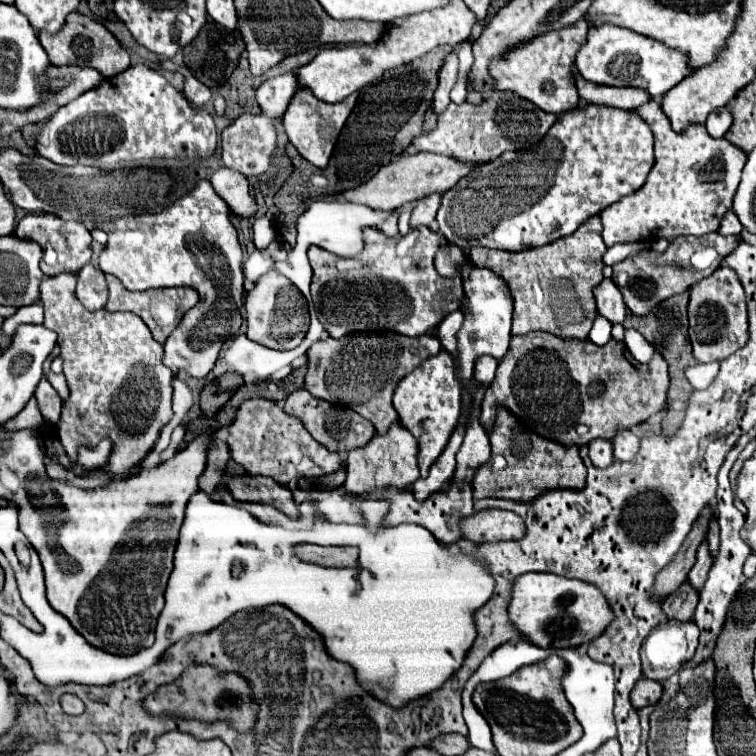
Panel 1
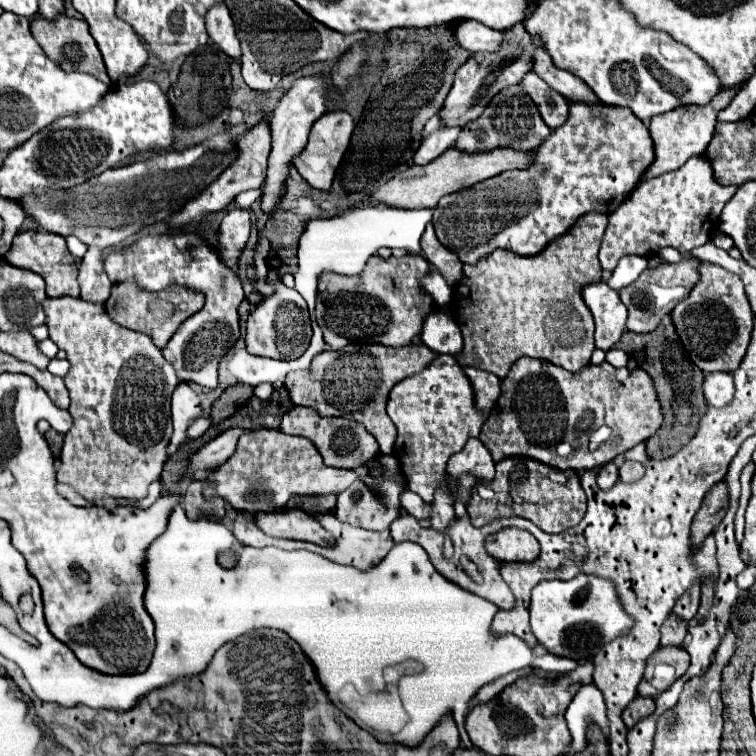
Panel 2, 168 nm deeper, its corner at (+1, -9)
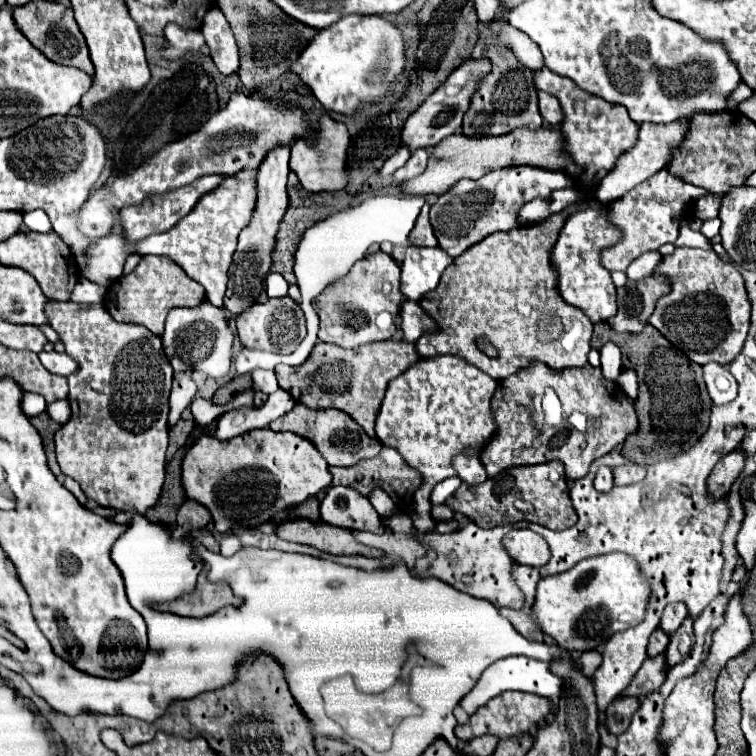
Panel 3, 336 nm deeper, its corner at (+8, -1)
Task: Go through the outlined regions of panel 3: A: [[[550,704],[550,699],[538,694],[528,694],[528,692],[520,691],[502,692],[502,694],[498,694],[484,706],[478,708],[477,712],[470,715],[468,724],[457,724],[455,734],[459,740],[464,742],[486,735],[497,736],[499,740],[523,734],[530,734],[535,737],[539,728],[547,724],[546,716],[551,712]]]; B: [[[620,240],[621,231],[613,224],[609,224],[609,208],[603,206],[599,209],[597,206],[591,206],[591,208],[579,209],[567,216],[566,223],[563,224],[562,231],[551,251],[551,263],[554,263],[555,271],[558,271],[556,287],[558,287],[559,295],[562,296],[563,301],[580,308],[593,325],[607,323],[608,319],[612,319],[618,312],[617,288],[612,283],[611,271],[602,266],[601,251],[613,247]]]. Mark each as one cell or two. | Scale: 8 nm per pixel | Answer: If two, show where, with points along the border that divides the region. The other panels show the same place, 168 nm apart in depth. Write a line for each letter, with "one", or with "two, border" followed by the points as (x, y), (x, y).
A: one
B: one

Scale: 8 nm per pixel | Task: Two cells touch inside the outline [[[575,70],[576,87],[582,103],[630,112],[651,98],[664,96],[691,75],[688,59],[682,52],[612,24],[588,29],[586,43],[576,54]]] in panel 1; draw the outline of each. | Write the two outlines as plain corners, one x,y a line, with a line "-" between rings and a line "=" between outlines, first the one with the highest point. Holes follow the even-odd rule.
612,24
591,26
588,29
586,43
576,54
575,70
586,82
612,87
641,88
648,91
653,99
664,96
691,75
688,59
682,52
=
577,71
575,76
578,93
585,104
604,105
633,112
651,99
648,91
641,88
595,85
586,82

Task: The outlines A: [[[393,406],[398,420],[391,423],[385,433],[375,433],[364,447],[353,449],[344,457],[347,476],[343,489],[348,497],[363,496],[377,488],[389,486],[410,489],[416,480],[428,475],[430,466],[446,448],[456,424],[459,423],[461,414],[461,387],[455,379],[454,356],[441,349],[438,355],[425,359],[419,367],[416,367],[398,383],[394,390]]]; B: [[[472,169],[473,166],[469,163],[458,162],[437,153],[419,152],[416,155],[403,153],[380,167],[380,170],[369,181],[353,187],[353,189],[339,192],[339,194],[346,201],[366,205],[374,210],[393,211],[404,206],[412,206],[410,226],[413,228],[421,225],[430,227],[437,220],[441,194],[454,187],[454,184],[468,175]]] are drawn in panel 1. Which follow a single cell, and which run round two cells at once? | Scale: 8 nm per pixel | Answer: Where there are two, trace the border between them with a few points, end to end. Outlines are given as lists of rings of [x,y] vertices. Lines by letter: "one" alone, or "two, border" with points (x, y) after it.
A: two, border (398, 419), (417, 442), (417, 466), (420, 477)
B: two, border (440, 194), (431, 192), (418, 198), (412, 205)

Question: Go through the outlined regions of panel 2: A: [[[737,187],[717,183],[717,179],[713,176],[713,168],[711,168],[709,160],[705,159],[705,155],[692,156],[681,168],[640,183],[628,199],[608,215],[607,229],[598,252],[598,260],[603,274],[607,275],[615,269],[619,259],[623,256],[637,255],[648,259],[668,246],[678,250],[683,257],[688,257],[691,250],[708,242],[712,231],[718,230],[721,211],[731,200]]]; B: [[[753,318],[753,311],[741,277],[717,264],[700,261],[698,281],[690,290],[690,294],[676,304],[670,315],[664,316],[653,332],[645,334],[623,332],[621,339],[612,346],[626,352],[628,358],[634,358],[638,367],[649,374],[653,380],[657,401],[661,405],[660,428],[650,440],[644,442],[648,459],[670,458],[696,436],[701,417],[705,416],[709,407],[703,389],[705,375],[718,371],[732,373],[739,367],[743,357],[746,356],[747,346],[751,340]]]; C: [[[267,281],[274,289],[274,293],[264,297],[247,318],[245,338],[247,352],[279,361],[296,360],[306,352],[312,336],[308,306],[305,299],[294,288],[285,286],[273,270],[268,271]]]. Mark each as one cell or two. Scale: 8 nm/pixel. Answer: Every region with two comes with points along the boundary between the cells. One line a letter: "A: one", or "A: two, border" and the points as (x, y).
A: one
B: two, border (670, 315), (672, 326), (689, 359), (696, 367), (699, 367), (706, 373)
C: one

